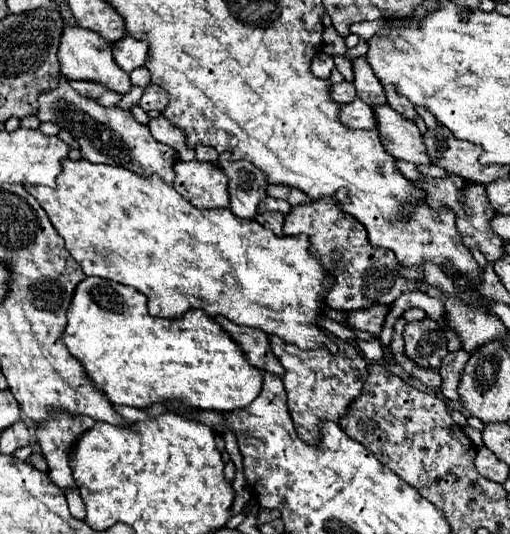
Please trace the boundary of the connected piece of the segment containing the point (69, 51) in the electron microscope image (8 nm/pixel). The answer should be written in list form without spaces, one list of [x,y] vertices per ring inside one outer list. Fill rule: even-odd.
[[[63,21],[63,33],[61,33],[61,39],[59,39],[57,57],[59,57],[59,63],[61,63],[61,73],[67,79],[97,81],[97,83],[101,83],[101,85],[105,85],[105,87],[109,87],[111,91],[117,91],[117,93],[129,93],[129,89],[131,89],[129,75],[123,69],[119,69],[113,61],[111,43],[103,41],[103,37],[99,37],[97,33],[81,29],[79,25],[69,25],[67,21]]]

